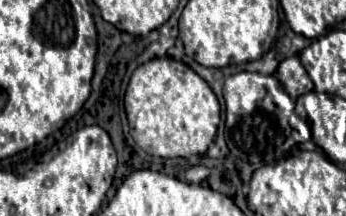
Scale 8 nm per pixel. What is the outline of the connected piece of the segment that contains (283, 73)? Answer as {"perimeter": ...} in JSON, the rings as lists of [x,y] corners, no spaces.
{"perimeter":[[[289,57],[289,59],[281,61],[275,77],[283,83],[285,91],[291,95],[291,99],[305,95],[307,91],[313,91],[313,81],[309,79],[307,71],[303,69],[303,65],[297,57]]]}

